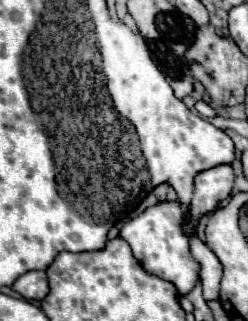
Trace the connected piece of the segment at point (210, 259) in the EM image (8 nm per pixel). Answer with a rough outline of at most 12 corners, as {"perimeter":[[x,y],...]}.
{"perimeter":[[200,240],[192,256],[200,262],[204,300],[218,300],[222,264]]}

